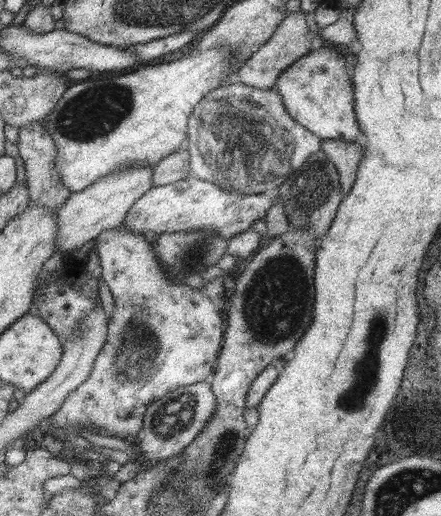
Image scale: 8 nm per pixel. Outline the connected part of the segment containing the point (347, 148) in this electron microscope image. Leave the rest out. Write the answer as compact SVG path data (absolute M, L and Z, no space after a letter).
M336 139L320 140L320 149L336 167L341 193L345 196L354 185L357 163L363 157L363 150L358 143Z

